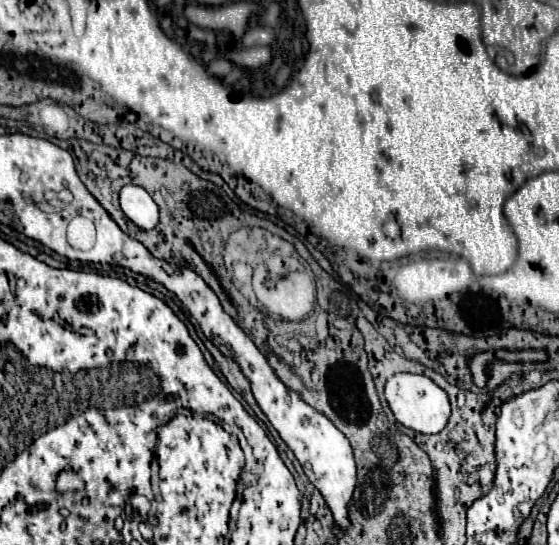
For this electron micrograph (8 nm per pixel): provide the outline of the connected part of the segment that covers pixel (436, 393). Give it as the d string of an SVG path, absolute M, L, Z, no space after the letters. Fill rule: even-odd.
M395 373L385 385L385 399L387 399L395 419L401 425L405 425L417 433L425 433L425 435L439 433L451 417L451 403L449 403L447 393L425 375Z

